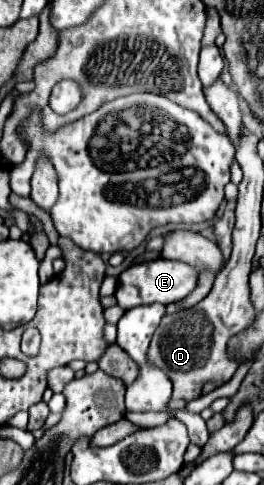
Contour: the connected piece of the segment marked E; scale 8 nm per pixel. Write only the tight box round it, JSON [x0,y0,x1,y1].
[115,259,199,311]

